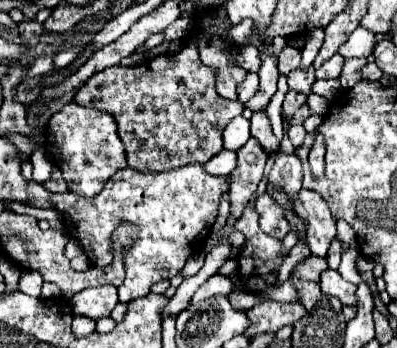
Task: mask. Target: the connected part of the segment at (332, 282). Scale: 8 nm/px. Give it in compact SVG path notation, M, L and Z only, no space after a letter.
M327 268L325 272L321 272L321 282L319 284L321 284L323 294L339 298L341 304L345 304L345 306L353 306L355 300L357 300L355 298L357 286L351 284L351 282L345 282L337 270Z

